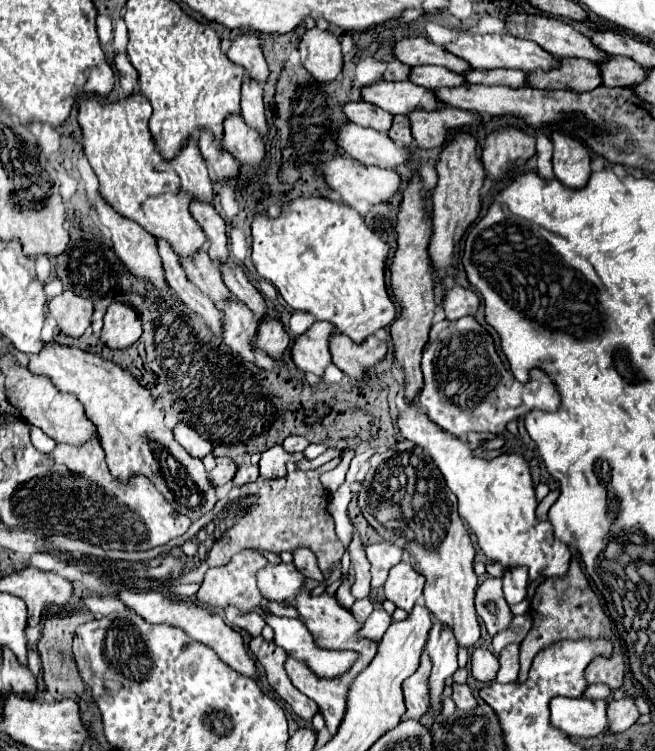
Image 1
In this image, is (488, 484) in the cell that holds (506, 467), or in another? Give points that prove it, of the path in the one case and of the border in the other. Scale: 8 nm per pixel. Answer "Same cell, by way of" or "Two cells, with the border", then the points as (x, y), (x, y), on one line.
Same cell, by way of (498, 470), (488, 477)

